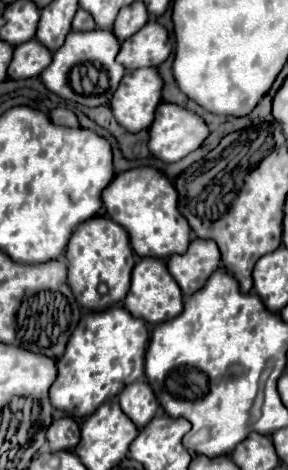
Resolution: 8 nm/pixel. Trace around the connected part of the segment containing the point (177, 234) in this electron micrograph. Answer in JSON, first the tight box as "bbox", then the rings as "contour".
{"bbox":[101,166,191,258],"contour":[[[141,166],[141,168],[131,168],[131,170],[117,174],[111,180],[111,184],[101,192],[101,200],[107,210],[107,216],[111,220],[115,220],[117,224],[121,224],[129,232],[131,246],[139,256],[169,258],[171,254],[183,254],[187,250],[189,240],[191,240],[191,228],[189,228],[187,220],[183,220],[183,216],[177,208],[177,192],[175,192],[173,184],[159,170],[155,170],[151,166]]]}

